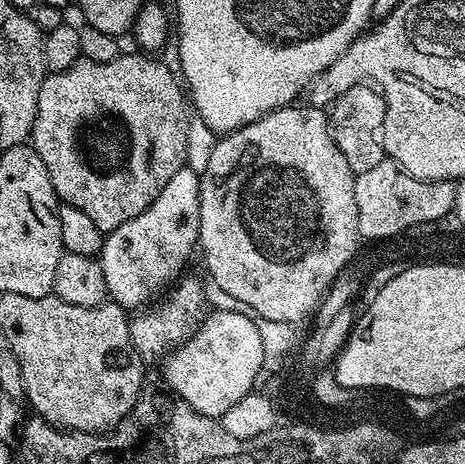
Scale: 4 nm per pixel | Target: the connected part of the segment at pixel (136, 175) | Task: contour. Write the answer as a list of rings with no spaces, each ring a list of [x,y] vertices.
[[[147,52],[134,53],[120,53],[109,64],[80,60],[67,70],[48,73],[41,84],[37,116],[30,123],[30,145],[41,156],[60,203],[81,208],[104,232],[125,224],[125,220],[133,220],[133,216],[141,216],[157,200],[161,188],[169,184],[173,172],[188,161],[189,102],[184,87],[168,63]]]

